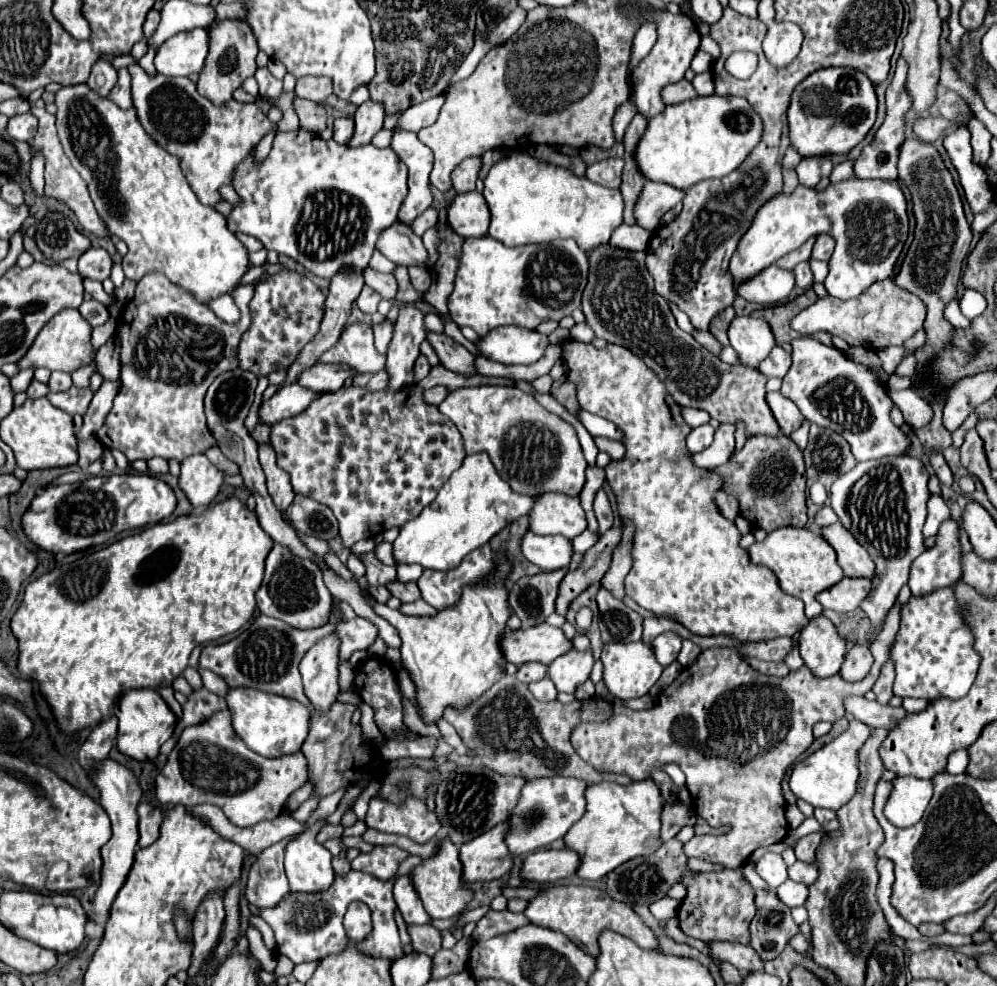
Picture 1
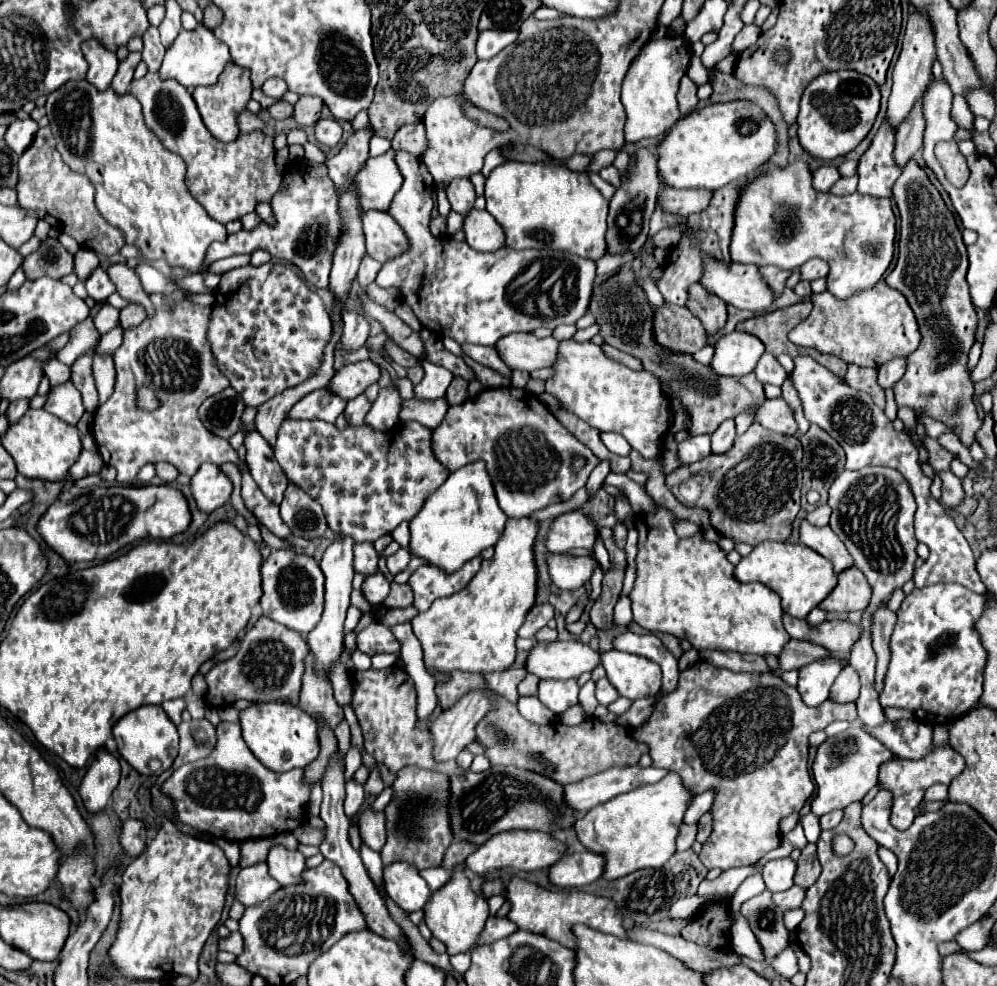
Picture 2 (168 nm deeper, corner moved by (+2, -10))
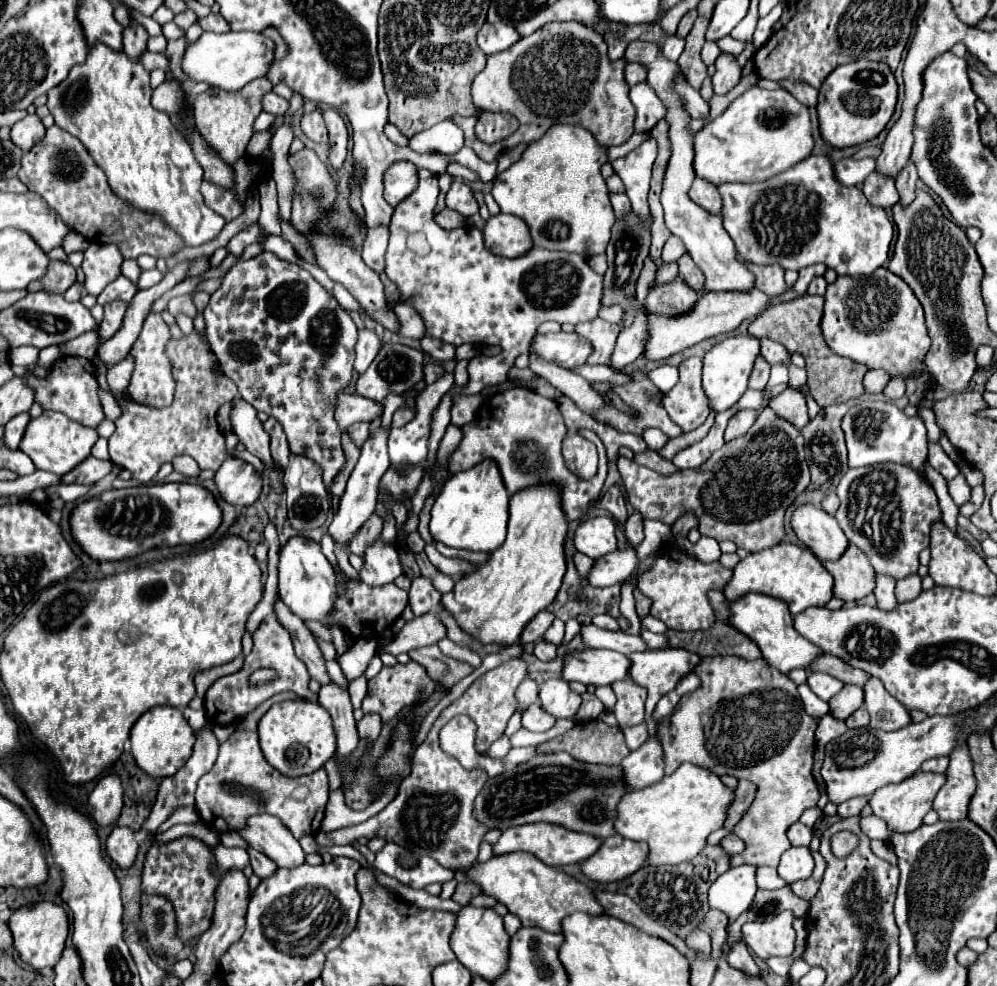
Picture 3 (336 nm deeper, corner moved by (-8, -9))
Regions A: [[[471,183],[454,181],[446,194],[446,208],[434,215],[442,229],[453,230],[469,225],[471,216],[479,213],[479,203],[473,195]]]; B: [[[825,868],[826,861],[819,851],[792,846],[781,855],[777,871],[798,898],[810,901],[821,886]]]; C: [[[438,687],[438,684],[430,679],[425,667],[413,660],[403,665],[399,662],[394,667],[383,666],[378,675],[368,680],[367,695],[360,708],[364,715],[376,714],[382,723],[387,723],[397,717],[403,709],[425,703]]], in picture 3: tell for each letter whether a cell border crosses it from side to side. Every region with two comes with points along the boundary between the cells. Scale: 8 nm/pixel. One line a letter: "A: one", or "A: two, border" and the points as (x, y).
A: two, border (446, 208), (452, 208), (468, 219)
B: two, border (812, 852), (813, 867), (810, 874), (804, 879), (799, 879), (787, 885)
C: one

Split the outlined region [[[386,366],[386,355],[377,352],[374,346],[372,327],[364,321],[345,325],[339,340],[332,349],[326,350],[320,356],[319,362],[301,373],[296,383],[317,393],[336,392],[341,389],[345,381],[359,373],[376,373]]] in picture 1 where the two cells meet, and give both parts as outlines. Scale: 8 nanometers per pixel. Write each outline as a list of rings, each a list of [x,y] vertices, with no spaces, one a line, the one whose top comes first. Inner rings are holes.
[[[357,321],[345,325],[336,345],[326,350],[319,362],[346,364],[356,374],[376,373],[385,368],[386,355],[375,349],[372,327],[364,321]]]
[[[316,363],[301,373],[296,383],[317,393],[336,392],[341,389],[345,381],[356,376],[356,372],[351,370],[346,364],[324,364]]]

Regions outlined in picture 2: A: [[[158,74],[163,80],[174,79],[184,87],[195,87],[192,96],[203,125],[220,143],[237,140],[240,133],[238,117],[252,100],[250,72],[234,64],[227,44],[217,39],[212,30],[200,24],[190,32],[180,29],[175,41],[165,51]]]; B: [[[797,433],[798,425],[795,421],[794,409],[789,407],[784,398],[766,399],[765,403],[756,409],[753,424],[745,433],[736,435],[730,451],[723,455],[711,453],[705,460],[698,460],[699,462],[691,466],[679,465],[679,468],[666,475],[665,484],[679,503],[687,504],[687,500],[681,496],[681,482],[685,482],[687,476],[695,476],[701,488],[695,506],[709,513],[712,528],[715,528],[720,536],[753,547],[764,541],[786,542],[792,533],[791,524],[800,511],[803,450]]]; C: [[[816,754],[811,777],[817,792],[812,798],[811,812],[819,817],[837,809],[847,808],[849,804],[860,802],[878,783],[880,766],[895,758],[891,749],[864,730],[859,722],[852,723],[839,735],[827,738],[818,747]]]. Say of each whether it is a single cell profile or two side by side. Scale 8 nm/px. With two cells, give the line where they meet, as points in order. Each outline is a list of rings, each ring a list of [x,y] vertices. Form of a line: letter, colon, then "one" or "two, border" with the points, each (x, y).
A: two, border (232, 61), (224, 68), (214, 84), (195, 87)
B: two, border (755, 421), (773, 431), (796, 435)
C: one

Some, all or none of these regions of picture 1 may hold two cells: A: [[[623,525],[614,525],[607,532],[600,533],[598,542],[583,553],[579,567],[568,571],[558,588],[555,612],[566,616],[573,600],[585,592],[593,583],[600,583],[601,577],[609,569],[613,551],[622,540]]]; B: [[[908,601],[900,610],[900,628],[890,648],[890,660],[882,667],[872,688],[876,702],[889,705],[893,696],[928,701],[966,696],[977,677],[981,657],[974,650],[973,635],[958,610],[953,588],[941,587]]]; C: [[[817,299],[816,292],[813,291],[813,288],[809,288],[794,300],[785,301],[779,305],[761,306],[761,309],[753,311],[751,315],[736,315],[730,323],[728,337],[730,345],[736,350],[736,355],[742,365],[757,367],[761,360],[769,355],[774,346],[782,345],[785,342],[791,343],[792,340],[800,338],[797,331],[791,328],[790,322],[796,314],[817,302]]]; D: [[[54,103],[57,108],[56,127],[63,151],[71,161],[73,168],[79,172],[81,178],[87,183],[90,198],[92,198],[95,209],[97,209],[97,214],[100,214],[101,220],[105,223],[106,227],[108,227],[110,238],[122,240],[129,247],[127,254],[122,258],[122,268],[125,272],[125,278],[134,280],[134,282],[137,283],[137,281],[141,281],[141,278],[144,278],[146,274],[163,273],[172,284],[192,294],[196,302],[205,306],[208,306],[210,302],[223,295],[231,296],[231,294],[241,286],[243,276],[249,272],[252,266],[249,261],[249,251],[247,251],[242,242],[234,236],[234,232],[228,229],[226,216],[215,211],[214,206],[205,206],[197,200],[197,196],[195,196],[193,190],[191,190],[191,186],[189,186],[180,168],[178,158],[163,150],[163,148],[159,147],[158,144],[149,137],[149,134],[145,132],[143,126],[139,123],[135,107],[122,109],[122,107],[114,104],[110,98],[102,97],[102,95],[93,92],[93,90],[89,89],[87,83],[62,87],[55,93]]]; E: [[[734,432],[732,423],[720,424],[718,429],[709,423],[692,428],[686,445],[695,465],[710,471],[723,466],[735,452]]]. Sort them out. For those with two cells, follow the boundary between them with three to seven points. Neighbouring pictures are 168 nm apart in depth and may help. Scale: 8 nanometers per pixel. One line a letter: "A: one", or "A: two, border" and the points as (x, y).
A: one
B: two, border (891, 658), (894, 672), (891, 687), (895, 695)
C: two, border (751, 314), (762, 317), (768, 323), (777, 344)
D: one
E: two, border (716, 429), (712, 441), (706, 447), (701, 451), (691, 453)

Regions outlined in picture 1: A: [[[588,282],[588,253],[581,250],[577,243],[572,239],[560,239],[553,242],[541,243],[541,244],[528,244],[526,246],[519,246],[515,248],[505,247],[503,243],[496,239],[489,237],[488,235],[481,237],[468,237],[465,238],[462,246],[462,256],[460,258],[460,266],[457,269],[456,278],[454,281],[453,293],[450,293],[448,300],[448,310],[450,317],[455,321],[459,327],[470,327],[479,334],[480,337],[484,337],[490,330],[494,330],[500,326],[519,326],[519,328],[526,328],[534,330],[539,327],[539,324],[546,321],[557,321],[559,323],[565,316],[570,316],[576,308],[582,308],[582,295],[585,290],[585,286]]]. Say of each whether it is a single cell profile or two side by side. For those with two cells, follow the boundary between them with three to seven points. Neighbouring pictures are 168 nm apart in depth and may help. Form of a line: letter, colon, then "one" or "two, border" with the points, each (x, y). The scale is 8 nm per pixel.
A: one

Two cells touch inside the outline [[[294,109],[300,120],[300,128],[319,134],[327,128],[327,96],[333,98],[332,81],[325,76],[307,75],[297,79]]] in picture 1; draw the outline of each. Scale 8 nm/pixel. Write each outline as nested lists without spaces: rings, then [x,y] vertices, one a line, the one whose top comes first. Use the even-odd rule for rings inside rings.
[[[307,75],[297,79],[294,94],[310,102],[327,103],[327,96],[333,98],[332,81],[325,76]]]
[[[295,97],[294,109],[300,120],[300,128],[311,130],[314,134],[319,134],[327,128],[327,110],[324,103]]]

